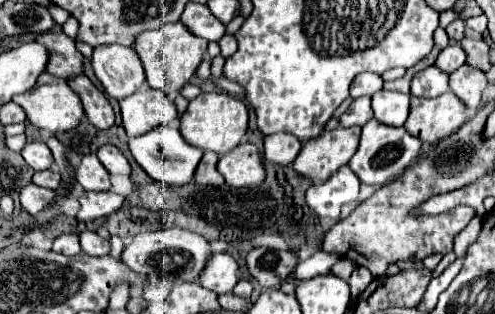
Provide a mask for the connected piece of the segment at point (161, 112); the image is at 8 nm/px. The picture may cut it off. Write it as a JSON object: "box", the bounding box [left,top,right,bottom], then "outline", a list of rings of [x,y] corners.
{"box":[119,89,177,137],"outline":[[[143,89],[119,101],[123,127],[129,137],[143,135],[177,117],[175,103],[157,89]]]}

